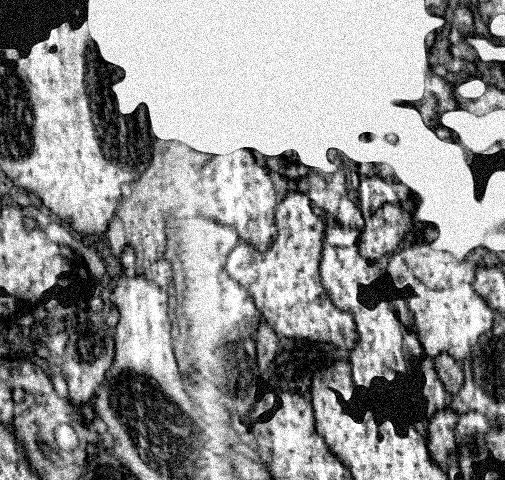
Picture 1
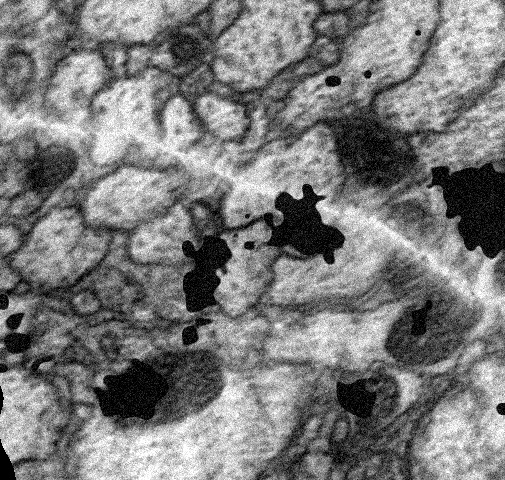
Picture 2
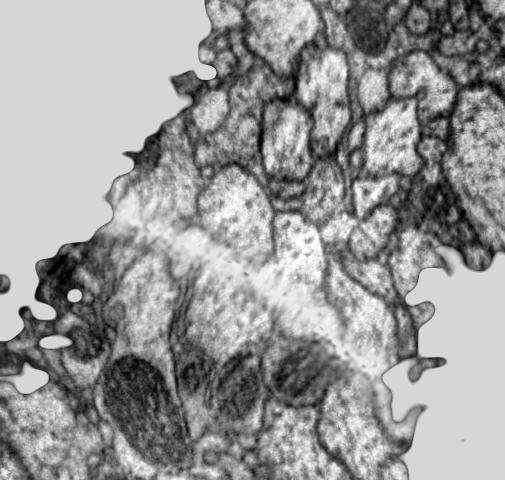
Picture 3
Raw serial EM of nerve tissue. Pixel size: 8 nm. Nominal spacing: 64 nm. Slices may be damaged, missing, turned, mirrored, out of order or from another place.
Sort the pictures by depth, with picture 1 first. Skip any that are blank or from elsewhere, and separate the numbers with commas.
1, 3, 2

